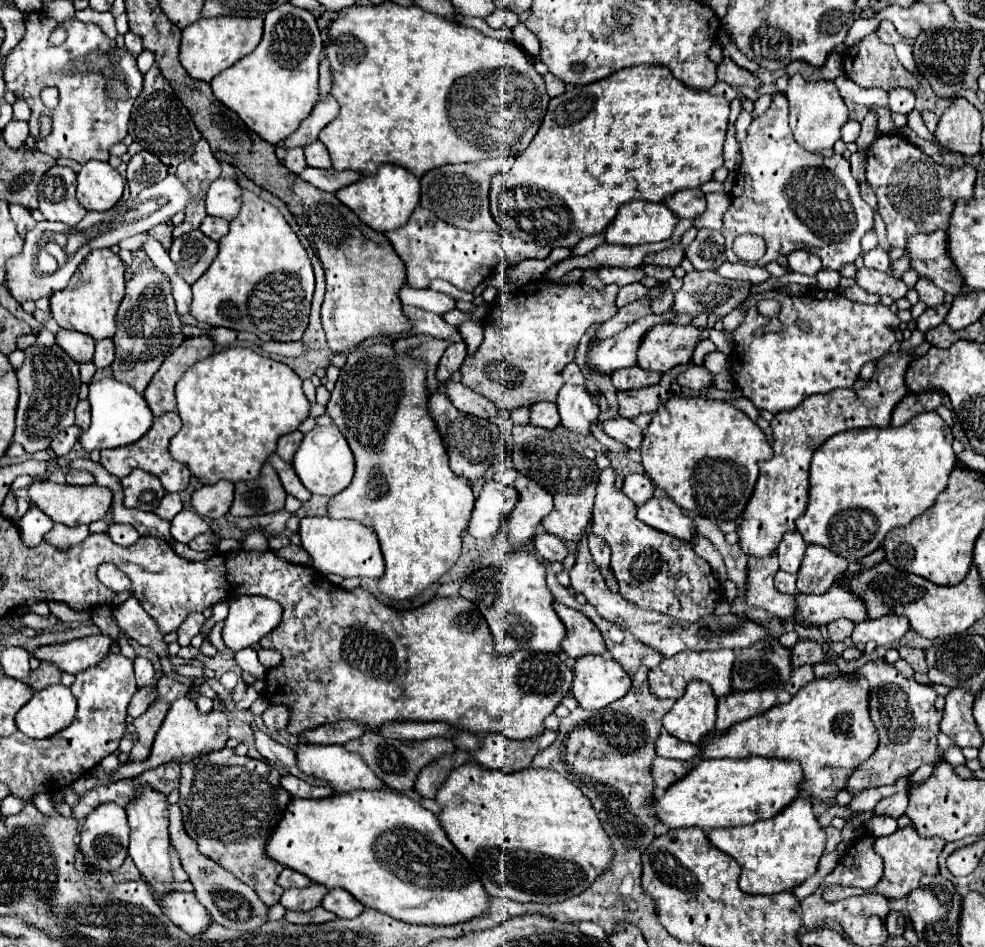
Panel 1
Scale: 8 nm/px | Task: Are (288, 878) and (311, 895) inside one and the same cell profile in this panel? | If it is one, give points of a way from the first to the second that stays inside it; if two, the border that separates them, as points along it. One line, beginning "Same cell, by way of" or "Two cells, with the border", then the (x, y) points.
Two cells, with the border (285, 889), (293, 887), (305, 888), (306, 886), (312, 885), (313, 883)

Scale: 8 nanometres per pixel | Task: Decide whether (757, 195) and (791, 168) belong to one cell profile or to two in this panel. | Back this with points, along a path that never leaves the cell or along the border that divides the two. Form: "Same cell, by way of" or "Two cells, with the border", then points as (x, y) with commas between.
Same cell, by way of (776, 183)

